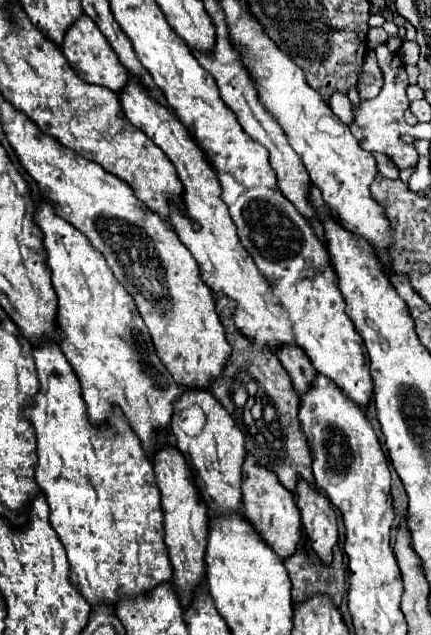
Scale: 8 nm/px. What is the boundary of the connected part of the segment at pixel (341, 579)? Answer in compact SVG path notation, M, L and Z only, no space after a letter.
M303 533L295 553L285 559L285 567L293 583L293 601L303 601L303 597L311 597L311 593L327 593L335 605L339 605L347 593L343 553L339 545L335 545L333 563L327 565L319 559L311 547L311 541Z

